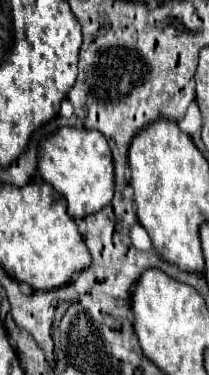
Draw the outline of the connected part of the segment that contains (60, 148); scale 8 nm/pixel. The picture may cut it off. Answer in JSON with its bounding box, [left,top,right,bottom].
[38,127,114,219]

